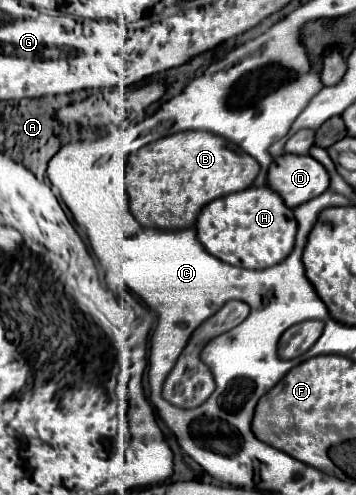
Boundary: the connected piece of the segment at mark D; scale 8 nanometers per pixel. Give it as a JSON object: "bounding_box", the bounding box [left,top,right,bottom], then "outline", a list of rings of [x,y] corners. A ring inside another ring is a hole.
{"bounding_box":[267,154,329,208],"outline":[[[283,154],[273,160],[267,186],[281,194],[289,208],[295,208],[323,194],[329,188],[329,174],[323,164],[311,156]]]}

